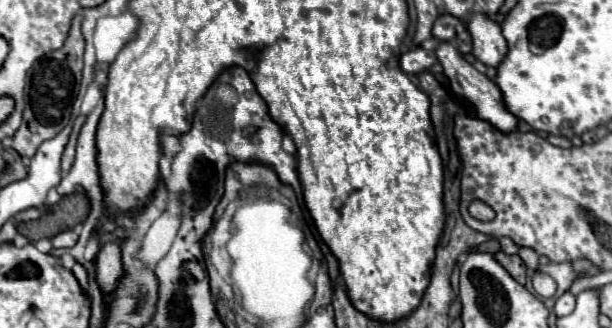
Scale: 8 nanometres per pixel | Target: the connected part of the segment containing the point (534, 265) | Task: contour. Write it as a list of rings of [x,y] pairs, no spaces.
[[[520,249],[520,253],[518,253],[520,257],[522,257],[522,261],[526,263],[526,267],[530,269],[530,271],[536,271],[540,265],[538,265],[538,255],[532,251],[532,249]]]

